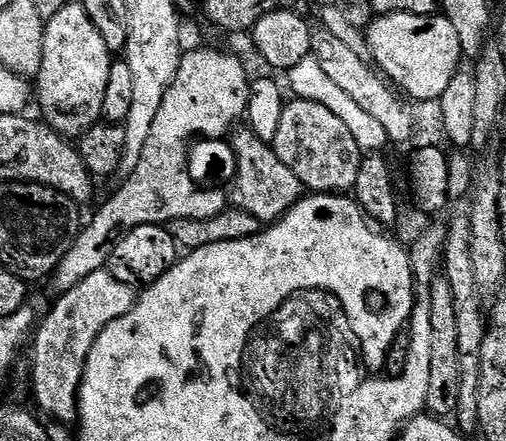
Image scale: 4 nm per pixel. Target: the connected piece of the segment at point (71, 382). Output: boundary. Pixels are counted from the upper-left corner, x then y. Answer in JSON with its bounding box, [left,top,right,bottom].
[31,270,138,425]

